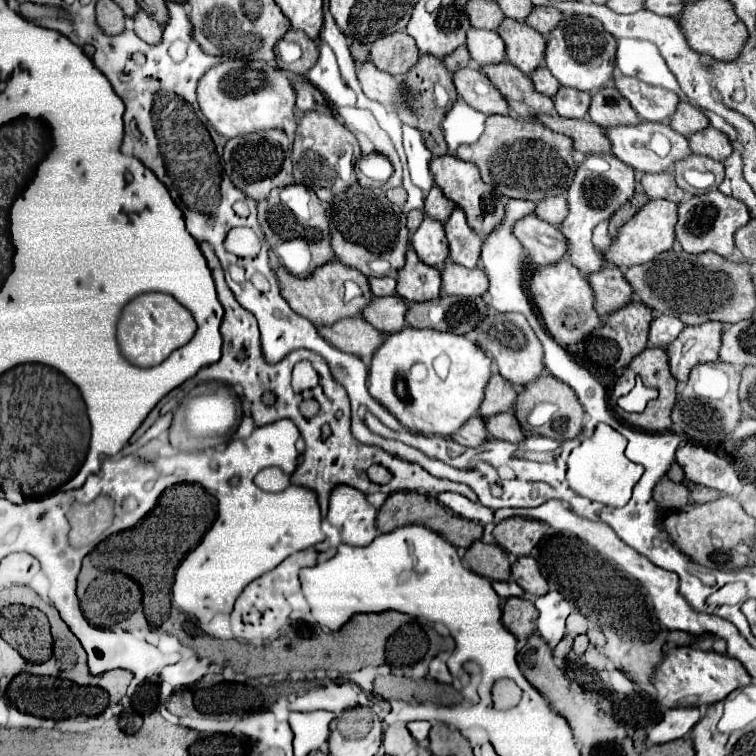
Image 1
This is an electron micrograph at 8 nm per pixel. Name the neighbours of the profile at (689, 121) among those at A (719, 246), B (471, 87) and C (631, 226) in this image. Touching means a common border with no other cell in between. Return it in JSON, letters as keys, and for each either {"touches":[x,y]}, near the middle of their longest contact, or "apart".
{"A":"apart","B":"apart","C":"apart"}

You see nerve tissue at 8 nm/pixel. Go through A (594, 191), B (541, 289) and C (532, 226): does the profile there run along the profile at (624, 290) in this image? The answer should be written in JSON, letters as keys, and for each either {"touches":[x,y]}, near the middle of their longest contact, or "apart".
{"A":{"touches":[597,270]},"B":{"touches":[595,299]},"C":"apart"}

